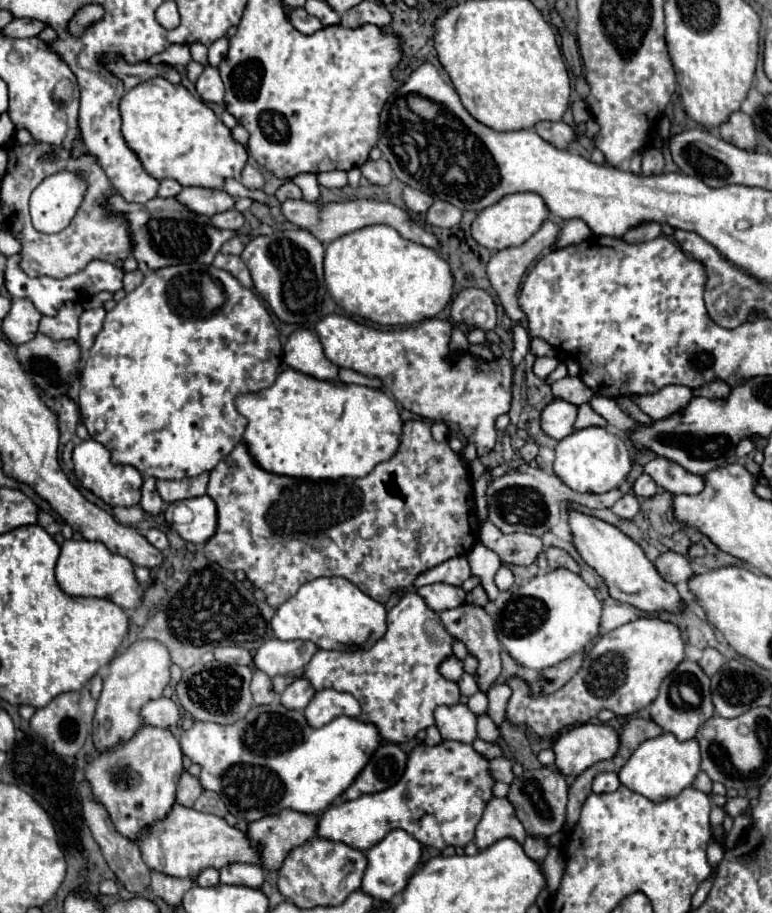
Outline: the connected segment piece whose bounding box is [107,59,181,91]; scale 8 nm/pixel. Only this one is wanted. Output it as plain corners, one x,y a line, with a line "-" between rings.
119,59
117,63
109,63
107,65
109,71
113,75
117,75
119,79
123,79
125,89
133,89
143,81
149,81
153,77
165,77
169,83
177,85
181,81
181,75
177,73
175,67
171,65
151,65
151,63
137,63
137,65
129,65
123,59

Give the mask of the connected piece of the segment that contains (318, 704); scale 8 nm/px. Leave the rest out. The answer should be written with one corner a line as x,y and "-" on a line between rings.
321,689
313,695
313,701
305,707
305,717
311,727
321,727
333,721
339,715
357,717
361,713
359,701
349,695
335,689

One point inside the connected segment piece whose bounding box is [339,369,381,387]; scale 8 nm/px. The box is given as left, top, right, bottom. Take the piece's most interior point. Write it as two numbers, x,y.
346,375

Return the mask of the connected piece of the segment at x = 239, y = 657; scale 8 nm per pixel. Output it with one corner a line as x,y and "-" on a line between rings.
217,647
215,649
215,659
225,665
251,665
253,655
247,649
241,647

